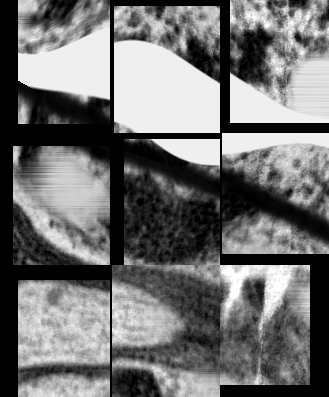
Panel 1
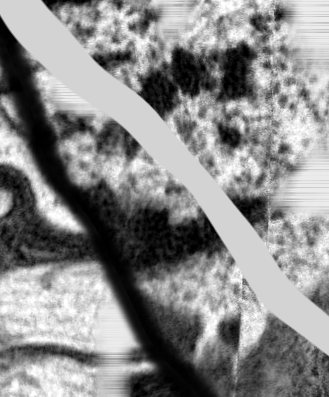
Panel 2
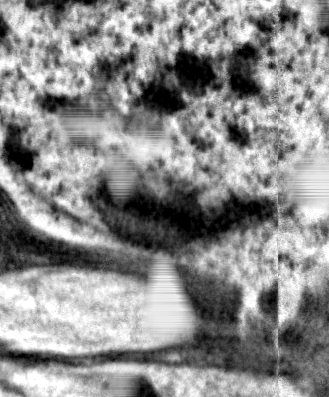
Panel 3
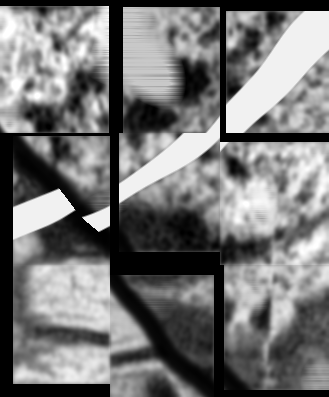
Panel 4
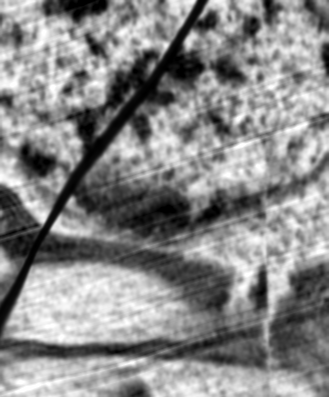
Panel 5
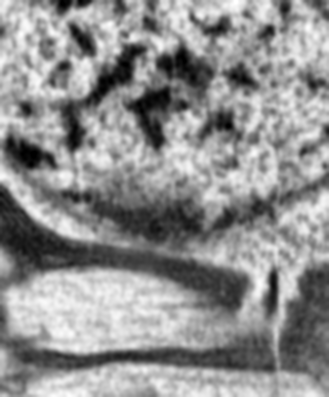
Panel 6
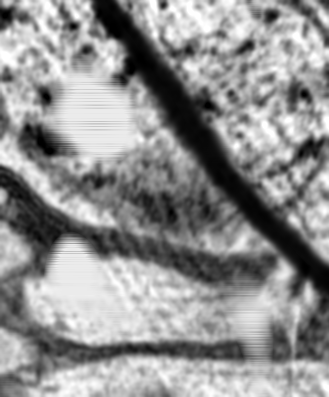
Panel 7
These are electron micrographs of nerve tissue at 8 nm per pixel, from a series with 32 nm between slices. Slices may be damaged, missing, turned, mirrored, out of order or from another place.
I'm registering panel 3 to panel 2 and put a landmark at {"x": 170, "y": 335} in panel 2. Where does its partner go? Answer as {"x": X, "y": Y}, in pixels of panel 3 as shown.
{"x": 211, "y": 308}

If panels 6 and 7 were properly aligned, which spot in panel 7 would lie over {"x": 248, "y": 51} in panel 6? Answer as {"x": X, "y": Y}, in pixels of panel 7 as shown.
{"x": 217, "y": 73}

